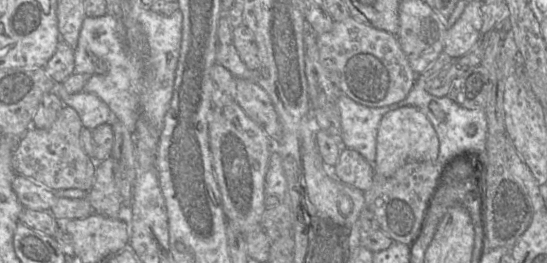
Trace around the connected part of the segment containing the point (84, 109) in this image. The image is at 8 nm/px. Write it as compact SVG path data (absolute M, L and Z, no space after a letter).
M58 84L53 92L61 98L65 105L78 112L84 128L92 130L101 124L112 126L115 121L118 121L108 105L95 94L85 90L69 94L64 91L62 84Z

